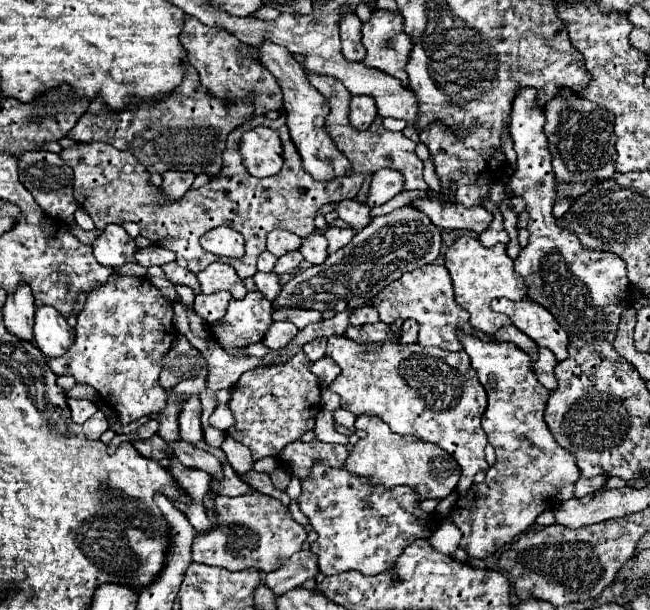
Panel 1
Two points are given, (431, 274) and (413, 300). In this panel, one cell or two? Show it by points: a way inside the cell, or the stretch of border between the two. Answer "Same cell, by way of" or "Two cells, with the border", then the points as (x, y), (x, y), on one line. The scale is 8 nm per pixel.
Same cell, by way of (423, 288)

